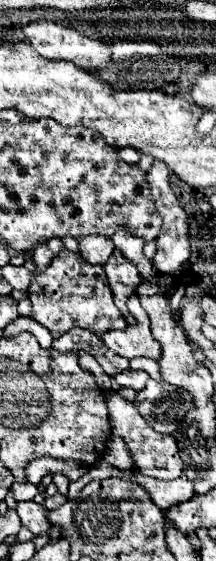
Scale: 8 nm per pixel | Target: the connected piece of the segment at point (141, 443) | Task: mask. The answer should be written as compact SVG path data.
M108 391L106 399L108 399L108 411L110 411L110 421L112 421L114 433L124 437L128 451L132 453L132 461L136 461L136 473L156 477L156 479L178 479L178 477L182 477L184 475L184 463L180 461L176 439L172 435L156 433L144 421L144 417L140 417L136 405L124 401L116 391Z

